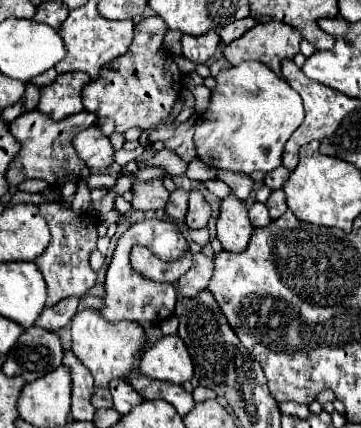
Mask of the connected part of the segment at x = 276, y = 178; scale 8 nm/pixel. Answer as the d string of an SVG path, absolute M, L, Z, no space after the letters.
M278 167L278 169L270 171L270 173L266 173L264 185L268 185L272 191L274 191L274 189L280 189L280 187L282 187L282 183L288 179L288 175L290 175L290 171L288 171L288 169Z

